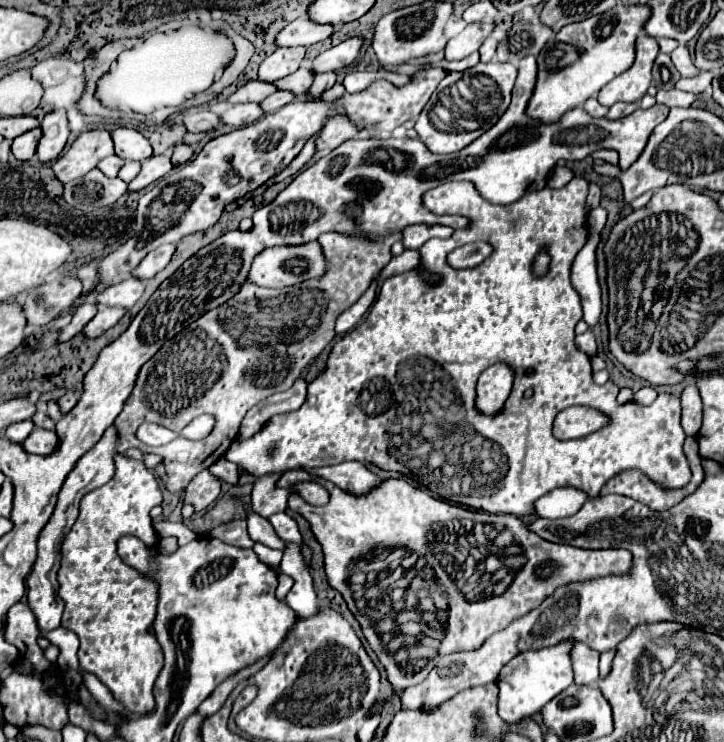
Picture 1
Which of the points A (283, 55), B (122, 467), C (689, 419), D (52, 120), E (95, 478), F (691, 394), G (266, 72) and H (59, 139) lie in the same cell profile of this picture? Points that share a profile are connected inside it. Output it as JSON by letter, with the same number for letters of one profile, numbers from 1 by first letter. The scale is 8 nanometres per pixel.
{"A":1,"B":2,"C":3,"D":4,"E":5,"F":3,"G":1,"H":4}

